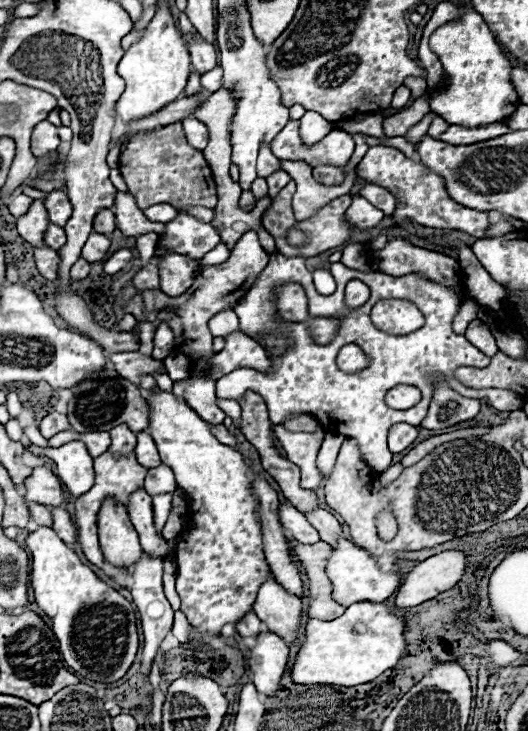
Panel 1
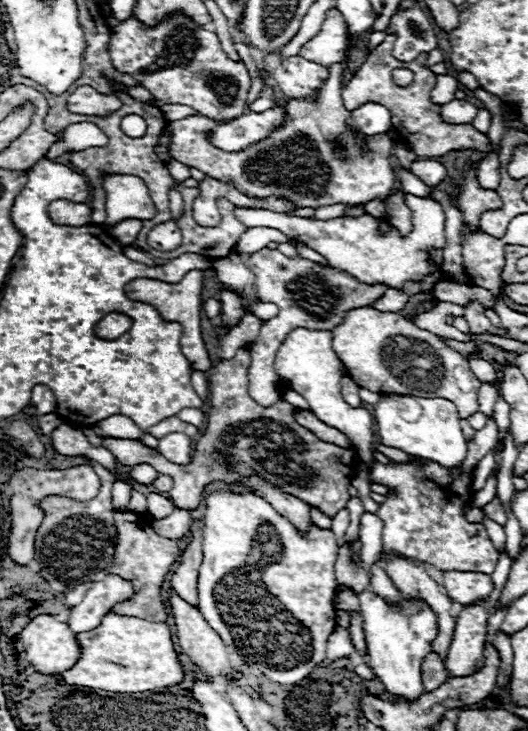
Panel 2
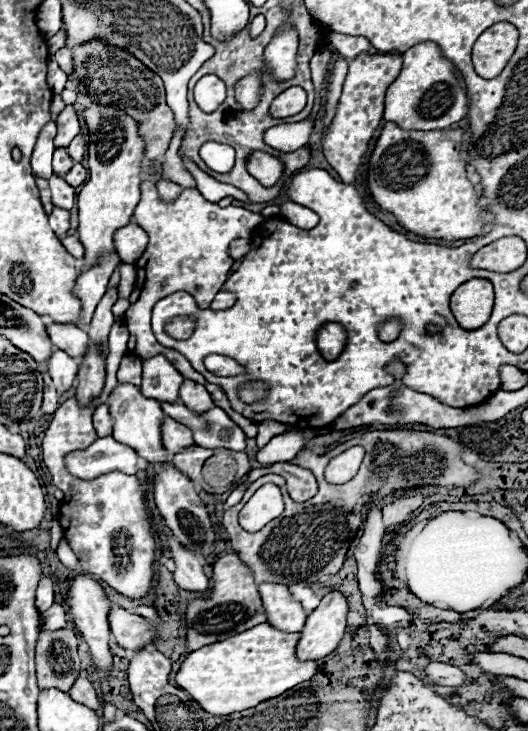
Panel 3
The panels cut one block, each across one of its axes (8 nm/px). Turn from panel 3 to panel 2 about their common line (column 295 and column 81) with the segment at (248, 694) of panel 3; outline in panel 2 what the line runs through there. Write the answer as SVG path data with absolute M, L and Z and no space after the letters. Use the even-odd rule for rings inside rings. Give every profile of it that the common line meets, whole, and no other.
M106 614L96 628L76 634L76 642L80 646L80 658L70 670L60 674L68 686L132 694L174 686L184 676L172 648L170 628L164 622L146 622L140 618Z

